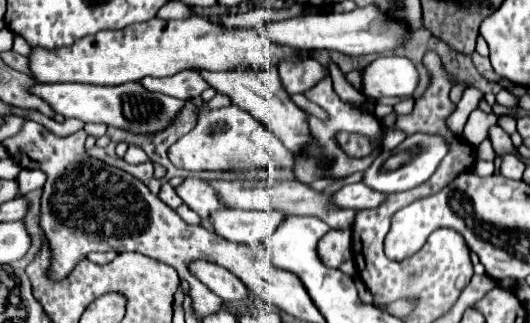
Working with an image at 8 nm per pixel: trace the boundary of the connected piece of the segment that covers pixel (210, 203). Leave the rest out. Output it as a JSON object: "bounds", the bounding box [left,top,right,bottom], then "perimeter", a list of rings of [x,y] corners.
{"bounds":[176,179,222,219],"perimeter":[[[186,179],[182,185],[176,187],[182,201],[194,209],[202,219],[208,219],[208,215],[216,209],[222,209],[222,203],[212,187],[208,187],[200,179]]]}

